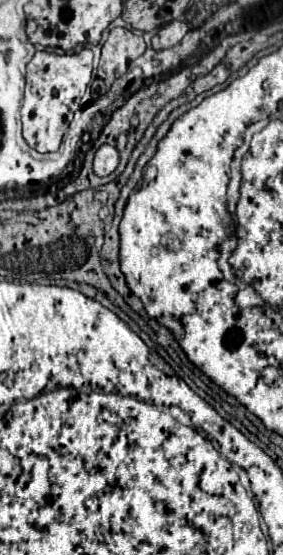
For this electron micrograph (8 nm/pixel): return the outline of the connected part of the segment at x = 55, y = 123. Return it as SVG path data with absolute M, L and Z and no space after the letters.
M83 47L77 53L55 53L55 51L37 51L27 65L27 85L25 99L21 109L23 119L23 137L27 145L39 153L57 151L61 137L67 131L73 113L77 111L81 97L91 81L93 71L93 51Z

